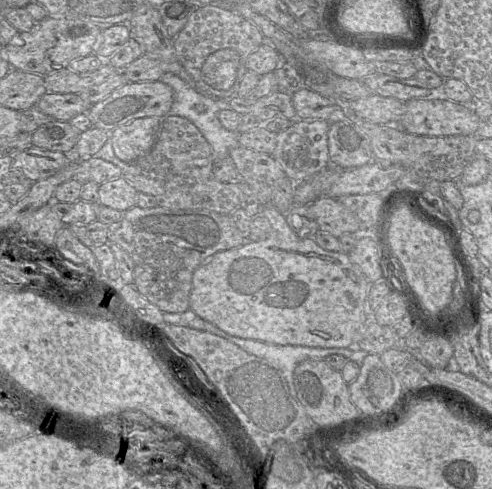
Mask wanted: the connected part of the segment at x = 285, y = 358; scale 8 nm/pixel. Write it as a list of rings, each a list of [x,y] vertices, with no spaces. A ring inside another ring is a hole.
[[[231,336],[231,342],[256,357],[275,364],[285,377],[289,389],[295,389],[293,374],[296,366],[307,359],[325,360],[330,355],[341,355],[361,366],[368,352],[355,348],[316,348],[307,346],[276,345]]]

